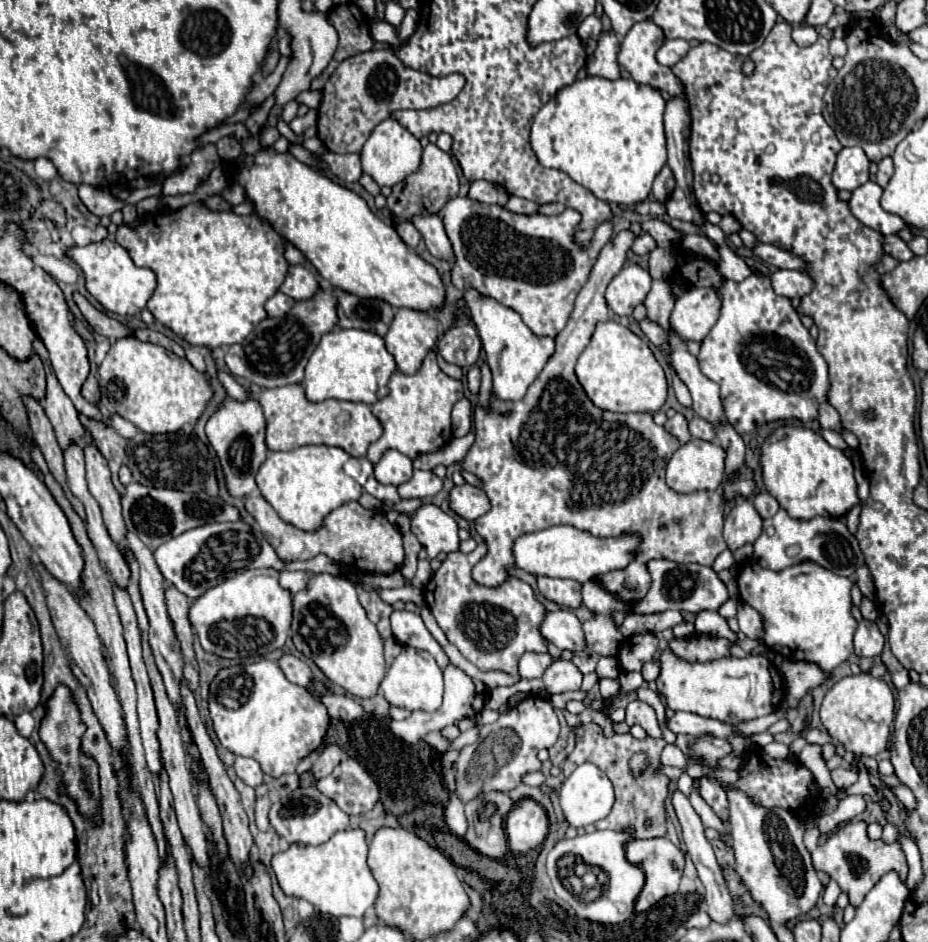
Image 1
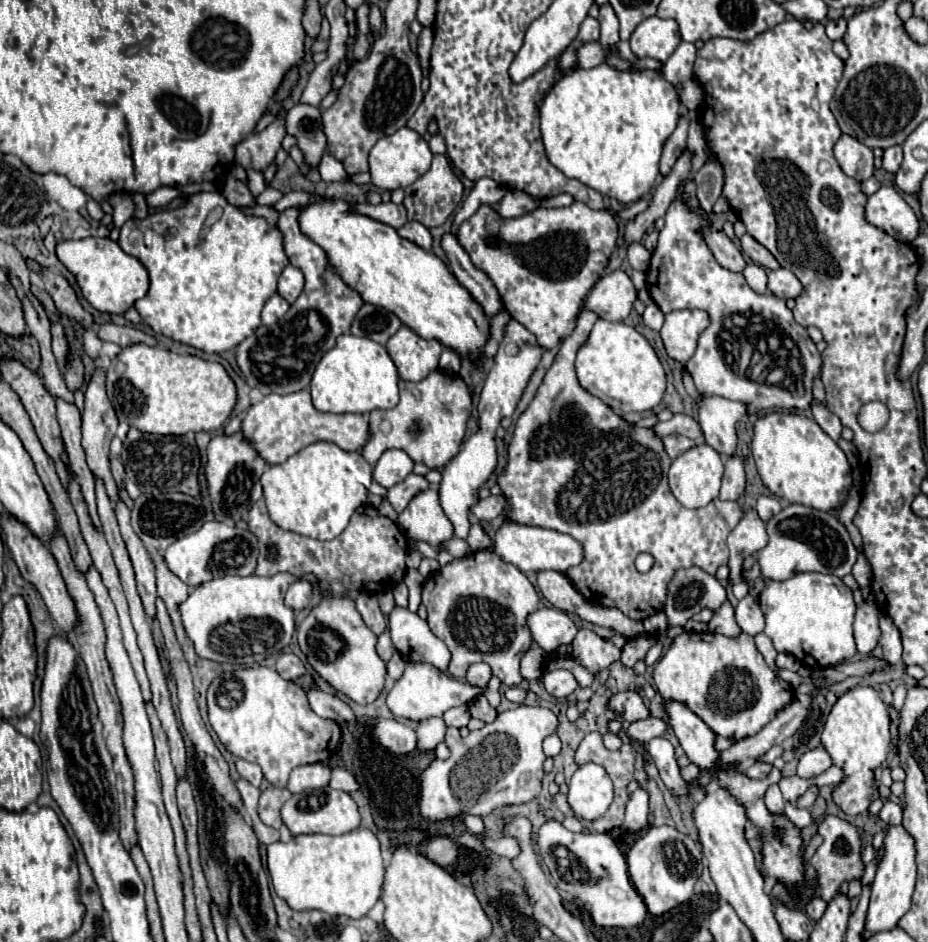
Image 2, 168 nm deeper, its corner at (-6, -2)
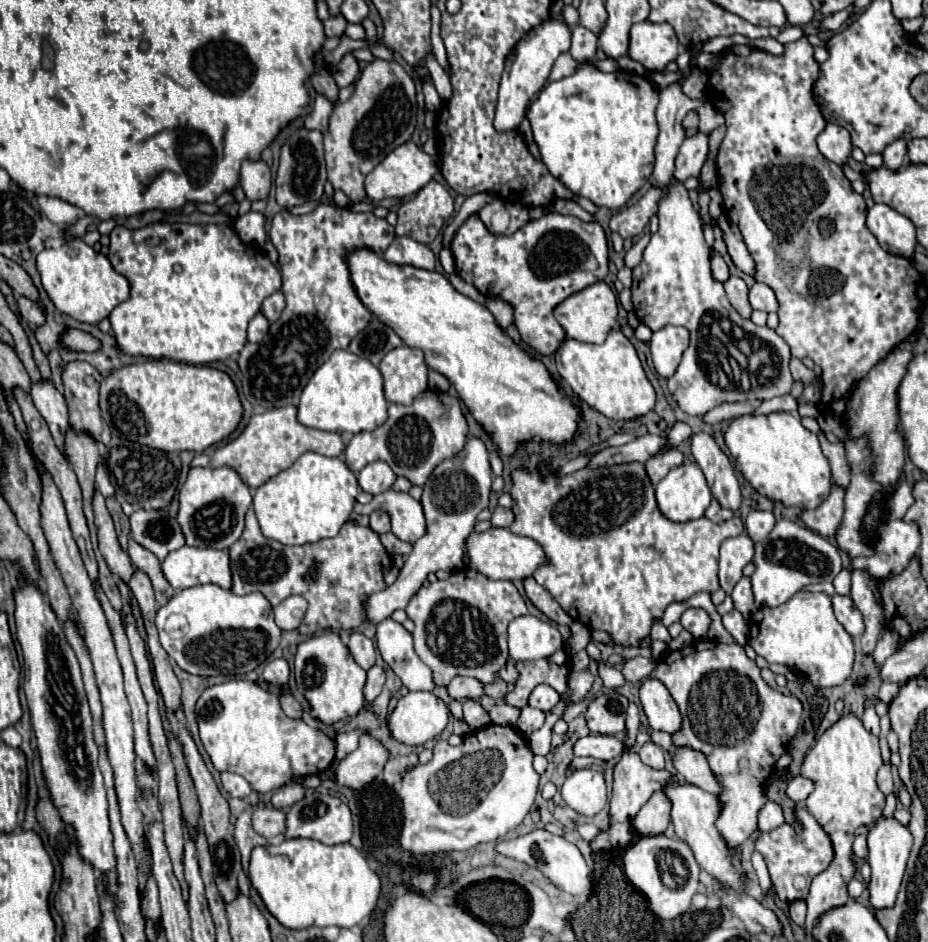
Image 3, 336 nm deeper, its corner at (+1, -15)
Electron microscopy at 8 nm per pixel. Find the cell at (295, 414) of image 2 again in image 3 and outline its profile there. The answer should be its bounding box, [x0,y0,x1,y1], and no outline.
[211,406,345,488]

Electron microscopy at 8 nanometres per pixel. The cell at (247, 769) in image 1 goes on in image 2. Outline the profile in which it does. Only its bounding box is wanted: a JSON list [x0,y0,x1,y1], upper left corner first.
[236,759,262,787]

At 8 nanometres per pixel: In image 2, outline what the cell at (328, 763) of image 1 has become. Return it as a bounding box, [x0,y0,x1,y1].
[288,763,330,793]

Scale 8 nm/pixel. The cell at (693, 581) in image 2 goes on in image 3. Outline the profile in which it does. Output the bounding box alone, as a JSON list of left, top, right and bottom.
[679,608,711,640]

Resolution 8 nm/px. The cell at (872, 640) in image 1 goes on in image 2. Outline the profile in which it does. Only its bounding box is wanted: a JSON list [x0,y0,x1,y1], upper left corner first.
[854,601,880,655]

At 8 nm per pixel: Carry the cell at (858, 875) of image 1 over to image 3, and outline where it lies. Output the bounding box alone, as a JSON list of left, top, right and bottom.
[755,806,835,904]

